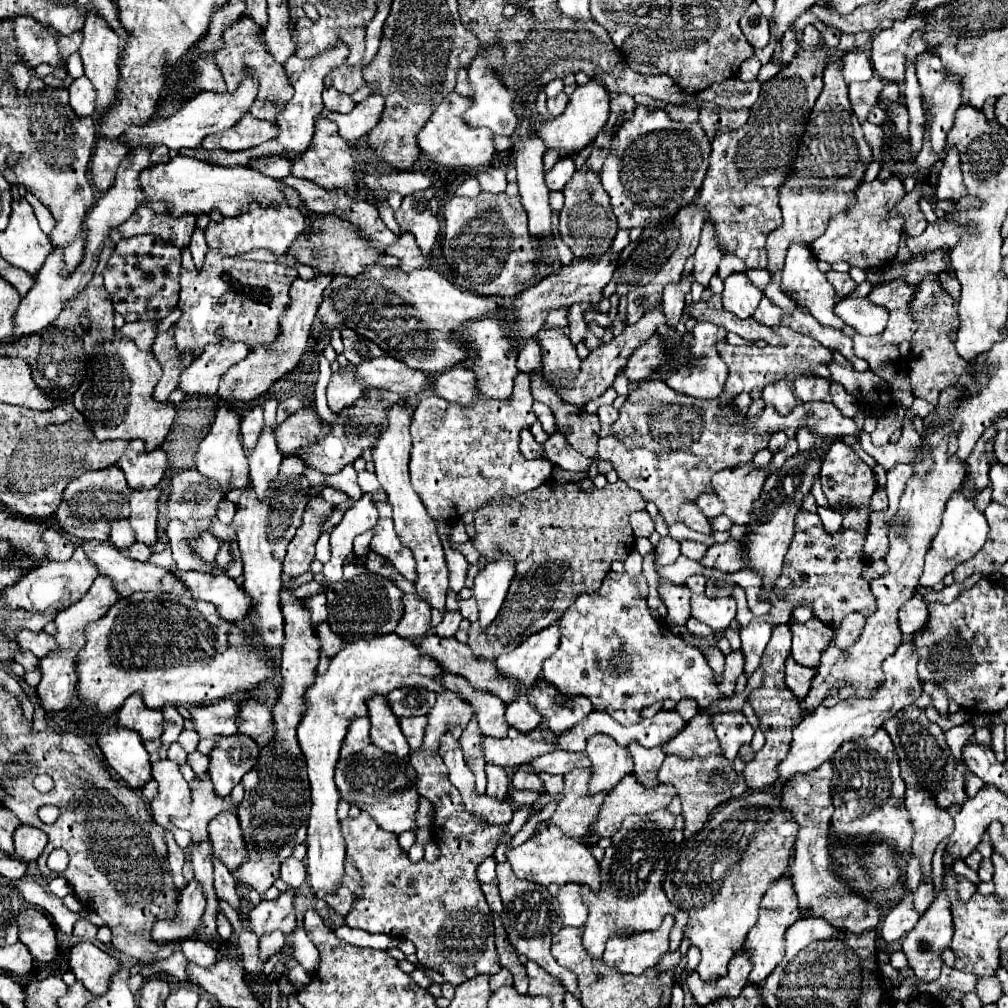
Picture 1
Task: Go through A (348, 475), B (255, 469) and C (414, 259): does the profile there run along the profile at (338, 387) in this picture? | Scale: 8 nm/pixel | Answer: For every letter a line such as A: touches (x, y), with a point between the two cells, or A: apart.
A: apart
B: apart
C: apart

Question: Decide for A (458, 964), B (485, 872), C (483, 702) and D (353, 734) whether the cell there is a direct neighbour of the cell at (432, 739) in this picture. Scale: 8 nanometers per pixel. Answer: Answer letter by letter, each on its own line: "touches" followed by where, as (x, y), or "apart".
A: touches (428, 751)
B: apart
C: touches (461, 698)
D: apart

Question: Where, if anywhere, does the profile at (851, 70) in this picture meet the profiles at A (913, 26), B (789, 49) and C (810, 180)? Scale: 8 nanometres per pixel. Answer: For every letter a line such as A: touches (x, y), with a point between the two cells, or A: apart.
A: touches (871, 62)
B: apart
C: touches (843, 77)

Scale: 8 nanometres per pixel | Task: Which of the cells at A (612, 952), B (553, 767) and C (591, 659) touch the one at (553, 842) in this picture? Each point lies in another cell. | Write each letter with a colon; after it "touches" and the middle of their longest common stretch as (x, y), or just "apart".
A: apart
B: apart
C: apart

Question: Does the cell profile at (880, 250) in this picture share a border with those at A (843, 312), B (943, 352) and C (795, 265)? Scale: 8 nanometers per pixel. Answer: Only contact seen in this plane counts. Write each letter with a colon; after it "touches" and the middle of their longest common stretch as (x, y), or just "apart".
A: apart
B: apart
C: touches (813, 253)

